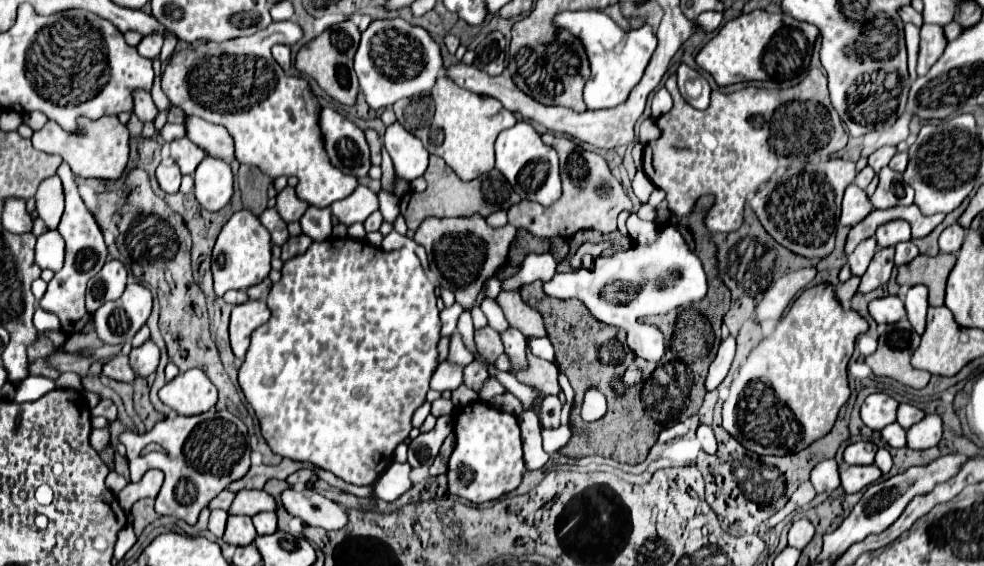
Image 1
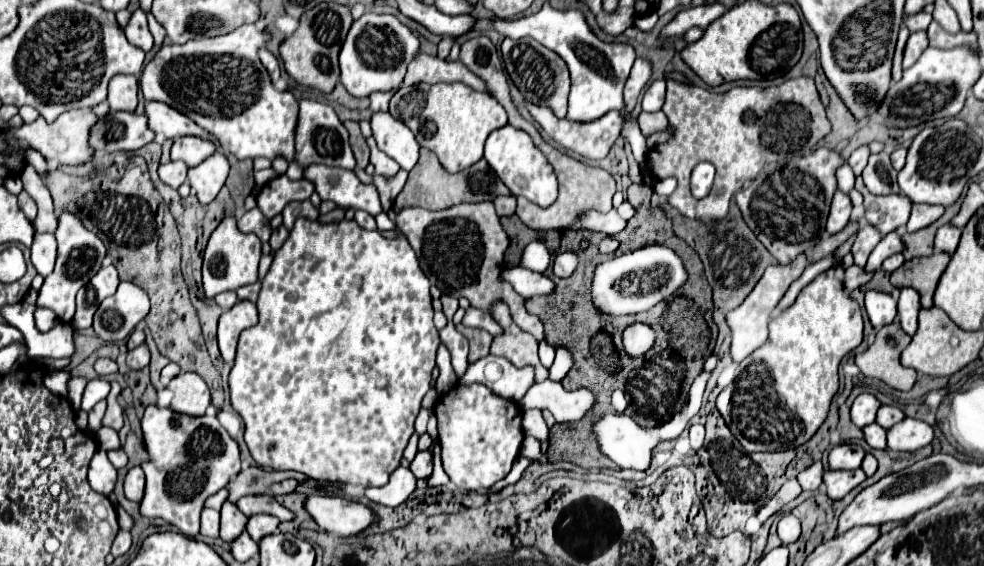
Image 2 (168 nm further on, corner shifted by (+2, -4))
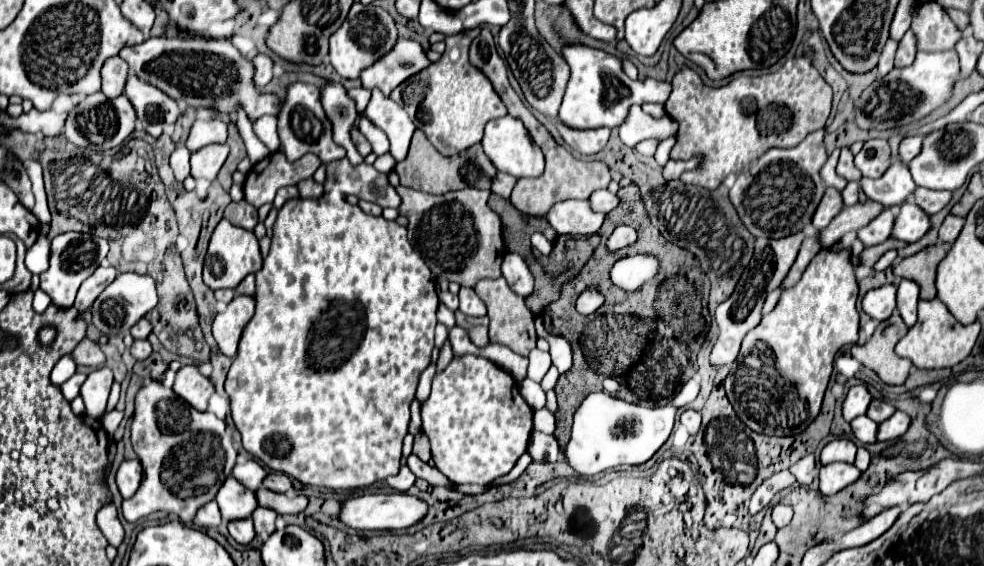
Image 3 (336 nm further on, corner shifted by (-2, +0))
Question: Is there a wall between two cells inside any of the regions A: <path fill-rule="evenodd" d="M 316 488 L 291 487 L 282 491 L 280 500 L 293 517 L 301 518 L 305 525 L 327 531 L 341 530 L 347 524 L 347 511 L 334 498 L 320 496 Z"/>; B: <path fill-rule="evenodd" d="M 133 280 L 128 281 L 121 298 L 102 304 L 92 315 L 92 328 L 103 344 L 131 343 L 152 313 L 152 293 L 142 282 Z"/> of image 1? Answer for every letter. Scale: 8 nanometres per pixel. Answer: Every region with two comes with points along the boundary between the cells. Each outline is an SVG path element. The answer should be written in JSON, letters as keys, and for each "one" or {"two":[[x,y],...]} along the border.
{"A":"one","B":"one"}

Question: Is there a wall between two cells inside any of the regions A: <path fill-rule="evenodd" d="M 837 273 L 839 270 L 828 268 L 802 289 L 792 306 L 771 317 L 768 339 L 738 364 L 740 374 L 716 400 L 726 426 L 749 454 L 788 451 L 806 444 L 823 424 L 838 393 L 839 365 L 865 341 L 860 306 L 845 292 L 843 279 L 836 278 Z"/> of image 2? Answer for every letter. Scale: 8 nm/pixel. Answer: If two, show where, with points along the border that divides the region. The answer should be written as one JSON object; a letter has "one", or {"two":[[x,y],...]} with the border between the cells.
{"A":"one"}

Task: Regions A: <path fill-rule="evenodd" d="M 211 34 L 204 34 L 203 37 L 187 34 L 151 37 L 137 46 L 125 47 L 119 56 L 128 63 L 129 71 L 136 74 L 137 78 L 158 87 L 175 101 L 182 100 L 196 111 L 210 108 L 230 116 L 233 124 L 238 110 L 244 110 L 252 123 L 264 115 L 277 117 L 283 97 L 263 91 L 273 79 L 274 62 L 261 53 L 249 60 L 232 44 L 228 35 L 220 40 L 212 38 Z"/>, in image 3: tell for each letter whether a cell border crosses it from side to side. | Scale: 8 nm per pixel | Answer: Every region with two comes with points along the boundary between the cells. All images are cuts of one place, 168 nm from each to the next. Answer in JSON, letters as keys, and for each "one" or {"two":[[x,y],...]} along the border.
{"A":{"two":[[252,60],[252,65],[255,69],[254,85],[262,91]]}}

